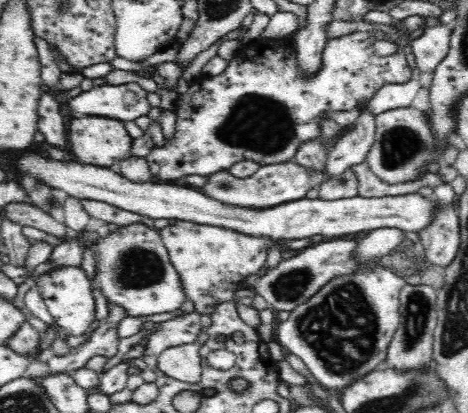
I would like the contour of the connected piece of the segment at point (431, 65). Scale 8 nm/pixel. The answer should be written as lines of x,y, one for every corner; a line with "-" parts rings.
447,26
427,27
418,39
409,42
413,48
412,64
417,65
420,72
435,72
448,54
452,30

